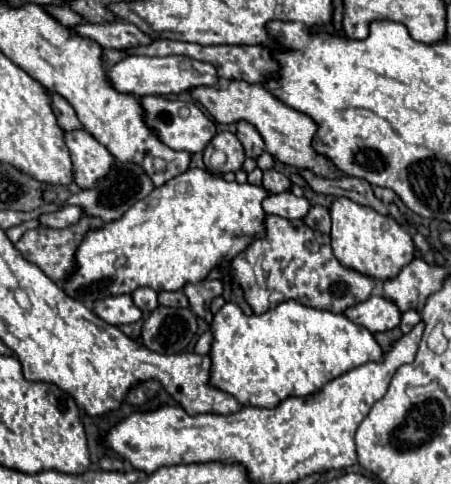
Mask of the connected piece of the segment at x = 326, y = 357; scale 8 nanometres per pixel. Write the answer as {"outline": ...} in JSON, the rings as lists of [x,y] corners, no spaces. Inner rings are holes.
{"outline":[[[294,300],[280,302],[274,310],[264,314],[246,316],[238,304],[226,302],[212,322],[214,344],[210,350],[212,356],[212,378],[210,384],[232,394],[242,406],[258,408],[276,408],[288,396],[308,396],[318,392],[324,384],[338,378],[340,374],[362,366],[366,362],[382,362],[384,350],[376,342],[374,334],[364,326],[354,324],[344,314],[334,314],[326,310],[316,310]]]}

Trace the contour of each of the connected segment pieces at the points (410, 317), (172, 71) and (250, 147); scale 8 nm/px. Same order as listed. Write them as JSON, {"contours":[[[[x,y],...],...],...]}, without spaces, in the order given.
{"contours":[[[[408,310],[408,312],[404,312],[402,314],[402,322],[400,322],[400,330],[404,332],[404,334],[408,334],[416,324],[420,322],[420,314],[416,312],[416,310]]],[[[128,56],[120,60],[116,66],[108,70],[108,78],[112,86],[118,92],[124,94],[134,94],[136,98],[142,98],[144,94],[154,94],[154,96],[166,96],[166,94],[182,94],[190,92],[196,86],[214,86],[220,88],[220,78],[216,74],[216,68],[208,62],[184,58],[184,56]]],[[[238,122],[238,140],[242,142],[248,158],[258,158],[264,152],[264,140],[250,122]]]]}

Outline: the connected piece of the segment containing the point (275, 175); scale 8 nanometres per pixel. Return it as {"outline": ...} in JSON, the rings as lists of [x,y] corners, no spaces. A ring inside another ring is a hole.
{"outline":[[[266,170],[262,184],[264,184],[266,190],[270,190],[270,192],[274,192],[274,194],[276,194],[276,192],[286,192],[286,190],[290,188],[290,180],[288,180],[284,174],[276,172],[276,170]]]}

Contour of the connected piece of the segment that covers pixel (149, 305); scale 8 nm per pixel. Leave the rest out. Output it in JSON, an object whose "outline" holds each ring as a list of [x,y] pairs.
{"outline":[[[138,288],[132,292],[132,300],[134,304],[144,312],[152,312],[158,306],[158,294],[152,288]]]}

